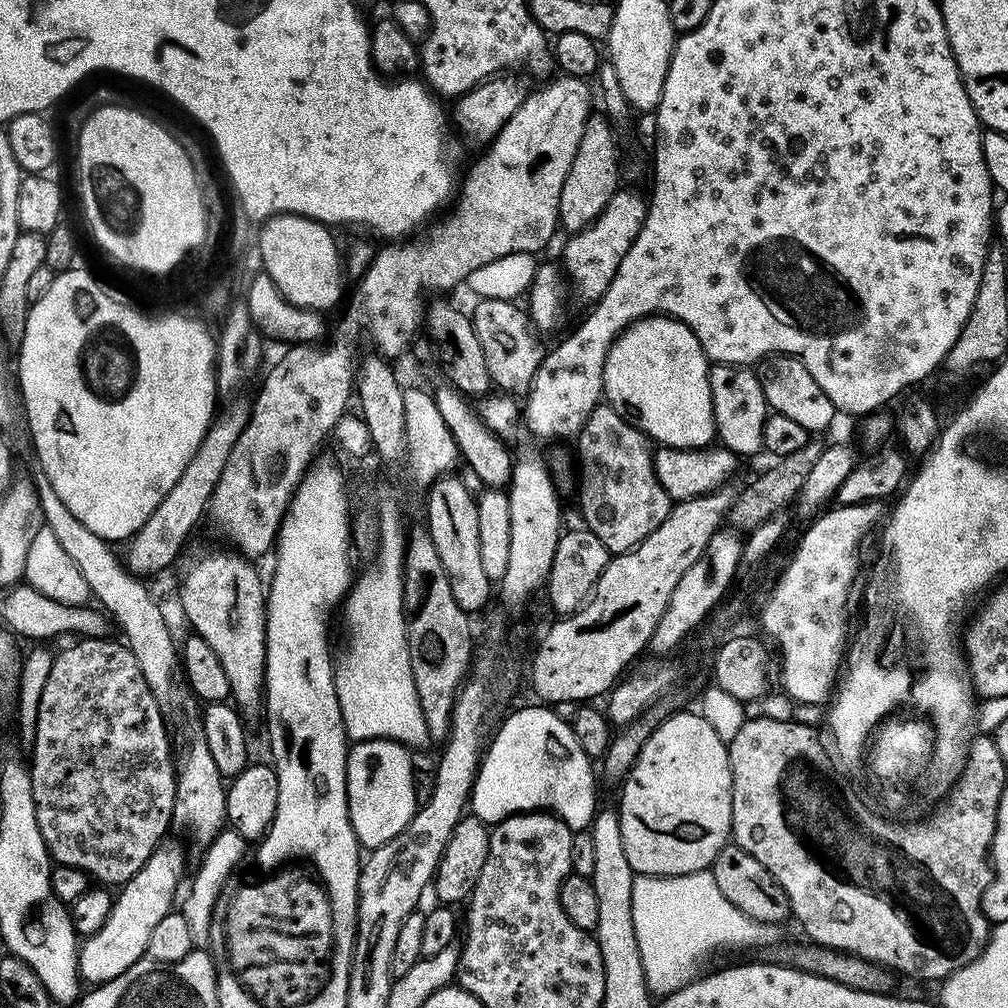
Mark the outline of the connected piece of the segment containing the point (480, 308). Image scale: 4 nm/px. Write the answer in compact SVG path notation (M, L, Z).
M477 299L475 303L476 309L471 310L470 317L485 352L493 385L504 394L527 393L545 354L545 349L540 348L541 337L534 331L527 311L511 300Z

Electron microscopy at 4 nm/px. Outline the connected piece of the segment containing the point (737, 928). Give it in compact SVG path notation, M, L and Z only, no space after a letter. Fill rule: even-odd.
M711 871L691 872L681 876L642 876L637 875L632 881L632 917L634 918L634 934L638 938L638 954L642 958L642 966L646 974L648 991L653 997L663 998L672 992L677 992L680 988L688 984L697 975L696 964L700 964L711 952L716 952L719 948L764 948L767 944L772 944L776 940L777 925L763 924L755 921L754 918L747 917L746 914L738 910L737 906L731 905L729 899L718 890L718 885L712 877Z

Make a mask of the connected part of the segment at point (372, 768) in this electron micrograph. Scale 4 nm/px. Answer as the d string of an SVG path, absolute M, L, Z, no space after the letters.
M358 740L349 747L346 762L348 813L354 834L365 849L390 842L412 821L418 807L412 756L397 740Z

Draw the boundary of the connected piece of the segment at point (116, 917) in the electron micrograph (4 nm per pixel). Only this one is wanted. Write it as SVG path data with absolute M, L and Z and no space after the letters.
M161 843L160 847L154 850L152 857L138 870L138 874L134 874L128 879L127 884L123 885L121 891L124 893L113 899L112 908L109 910L109 916L106 918L105 924L79 945L81 981L88 983L89 980L89 985L92 986L105 984L107 980L113 980L131 973L141 963L139 960L145 959L150 934L154 934L154 926L158 926L158 922L162 922L162 918L168 912L173 911L172 899L176 896L176 887L180 884L180 875L184 872L184 864L186 865L185 849L183 847L180 849L176 844L168 843Z

